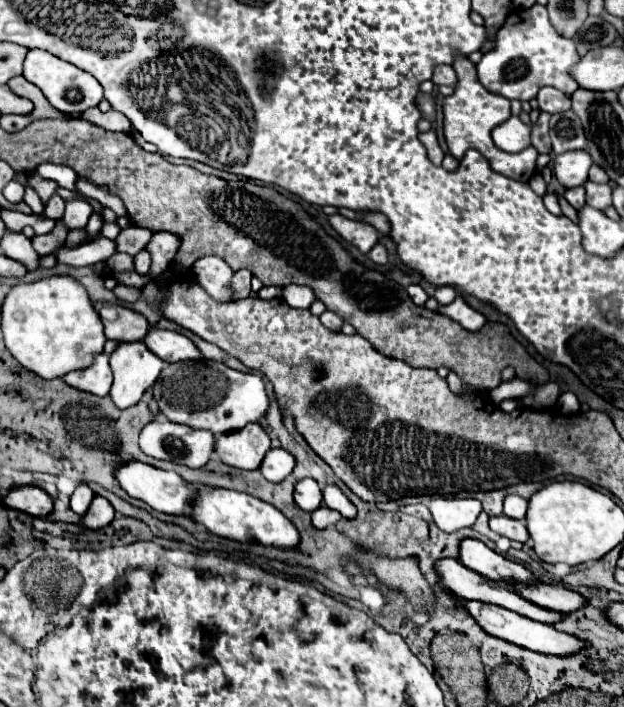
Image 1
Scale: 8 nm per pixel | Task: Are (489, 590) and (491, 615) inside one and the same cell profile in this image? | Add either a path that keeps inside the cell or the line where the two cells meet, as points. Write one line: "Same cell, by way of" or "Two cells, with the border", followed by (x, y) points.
Two cells, with the border (460, 601), (481, 601), (490, 605), (497, 605), (498, 607), (518, 613), (522, 617), (529, 617), (534, 621), (555, 626)

